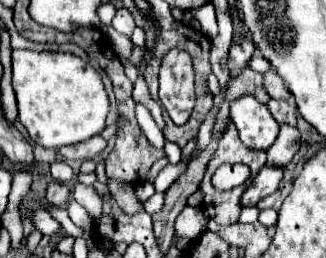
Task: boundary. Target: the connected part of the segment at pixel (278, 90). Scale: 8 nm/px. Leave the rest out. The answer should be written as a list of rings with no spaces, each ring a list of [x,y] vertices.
[[[274,69],[266,71],[264,77],[266,77],[266,91],[272,99],[290,99],[286,85],[282,83],[282,79],[278,79],[278,73]]]

